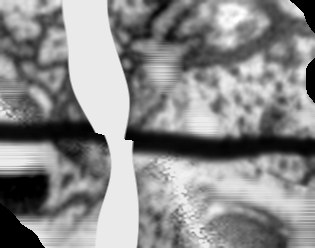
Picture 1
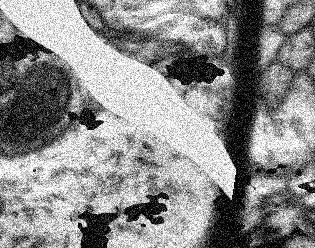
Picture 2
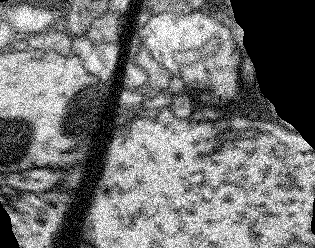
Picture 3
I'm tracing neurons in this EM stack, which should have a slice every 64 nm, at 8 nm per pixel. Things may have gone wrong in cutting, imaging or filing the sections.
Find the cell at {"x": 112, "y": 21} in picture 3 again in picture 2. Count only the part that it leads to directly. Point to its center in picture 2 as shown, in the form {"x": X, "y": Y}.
{"x": 296, "y": 53}

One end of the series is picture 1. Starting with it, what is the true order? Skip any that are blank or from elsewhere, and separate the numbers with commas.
1, 2, 3

